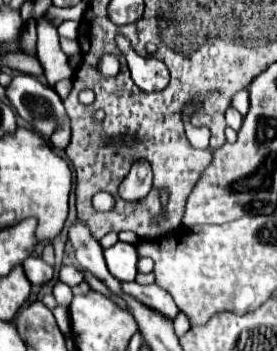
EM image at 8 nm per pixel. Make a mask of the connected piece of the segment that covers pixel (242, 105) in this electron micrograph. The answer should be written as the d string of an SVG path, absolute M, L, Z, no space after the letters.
M244 89L242 93L236 93L238 97L234 97L232 99L232 107L234 109L238 109L242 115L246 115L248 113L248 107L250 107L250 101L248 101L248 91Z

